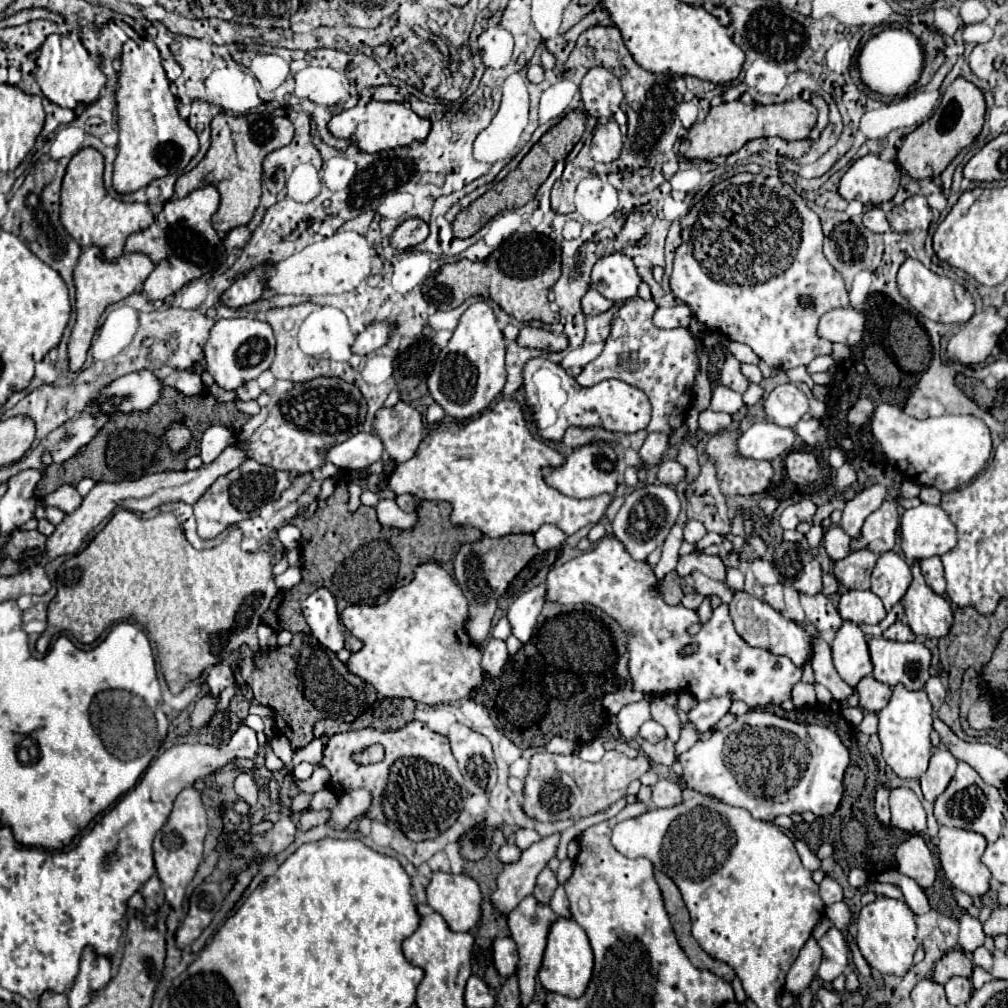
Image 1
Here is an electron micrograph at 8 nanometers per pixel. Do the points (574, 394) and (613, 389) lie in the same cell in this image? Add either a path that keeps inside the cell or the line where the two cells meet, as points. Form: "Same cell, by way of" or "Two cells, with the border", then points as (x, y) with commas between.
Same cell, by way of (616, 393)

